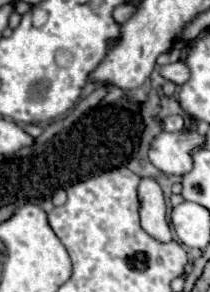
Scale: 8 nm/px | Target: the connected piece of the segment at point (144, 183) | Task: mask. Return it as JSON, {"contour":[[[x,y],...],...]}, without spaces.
{"contour":[[[143,178],[139,184],[139,214],[141,228],[157,242],[171,242],[171,228],[165,214],[165,198],[153,178]]]}

